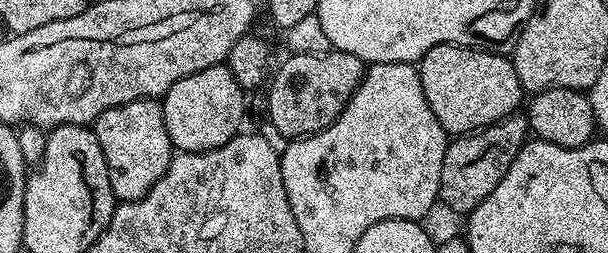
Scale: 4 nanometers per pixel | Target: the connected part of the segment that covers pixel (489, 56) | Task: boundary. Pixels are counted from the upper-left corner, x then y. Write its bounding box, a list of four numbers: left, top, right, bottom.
[418,44,524,136]

